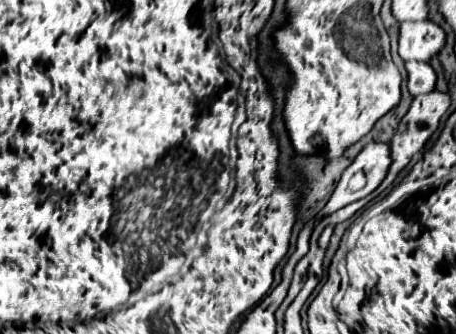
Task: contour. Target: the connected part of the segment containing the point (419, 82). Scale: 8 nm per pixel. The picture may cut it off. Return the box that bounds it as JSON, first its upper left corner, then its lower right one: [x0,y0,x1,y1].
[405,61,437,95]

